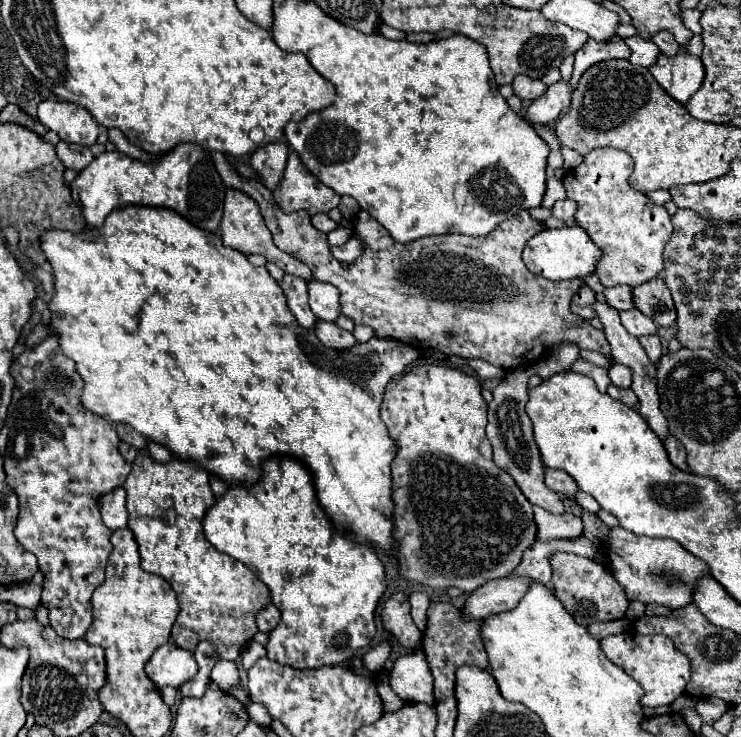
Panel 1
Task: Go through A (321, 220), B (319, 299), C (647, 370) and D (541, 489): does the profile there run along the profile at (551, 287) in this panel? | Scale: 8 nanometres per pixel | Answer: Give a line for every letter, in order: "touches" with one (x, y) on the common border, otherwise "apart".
A: touches (316, 227)
B: touches (335, 287)
C: touches (607, 341)
D: touches (518, 367)

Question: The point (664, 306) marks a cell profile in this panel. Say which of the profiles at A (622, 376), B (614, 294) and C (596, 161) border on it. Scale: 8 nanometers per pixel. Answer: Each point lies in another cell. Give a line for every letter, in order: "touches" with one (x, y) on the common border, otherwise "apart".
A: apart
B: touches (632, 297)
C: touches (647, 281)

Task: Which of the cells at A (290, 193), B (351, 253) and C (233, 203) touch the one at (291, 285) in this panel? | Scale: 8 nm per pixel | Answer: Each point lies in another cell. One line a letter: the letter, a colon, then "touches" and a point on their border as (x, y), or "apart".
A: apart
B: apart
C: touches (296, 275)

